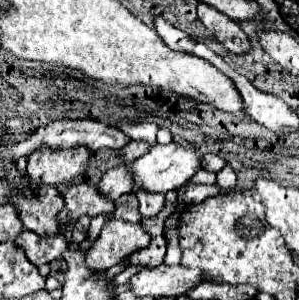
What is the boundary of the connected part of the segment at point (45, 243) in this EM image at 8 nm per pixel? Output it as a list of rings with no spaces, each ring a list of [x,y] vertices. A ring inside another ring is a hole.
[[[22,230],[16,238],[16,246],[24,250],[26,258],[34,266],[42,266],[42,264],[50,264],[54,258],[58,258],[66,250],[66,238],[62,234],[38,236],[30,230]]]

